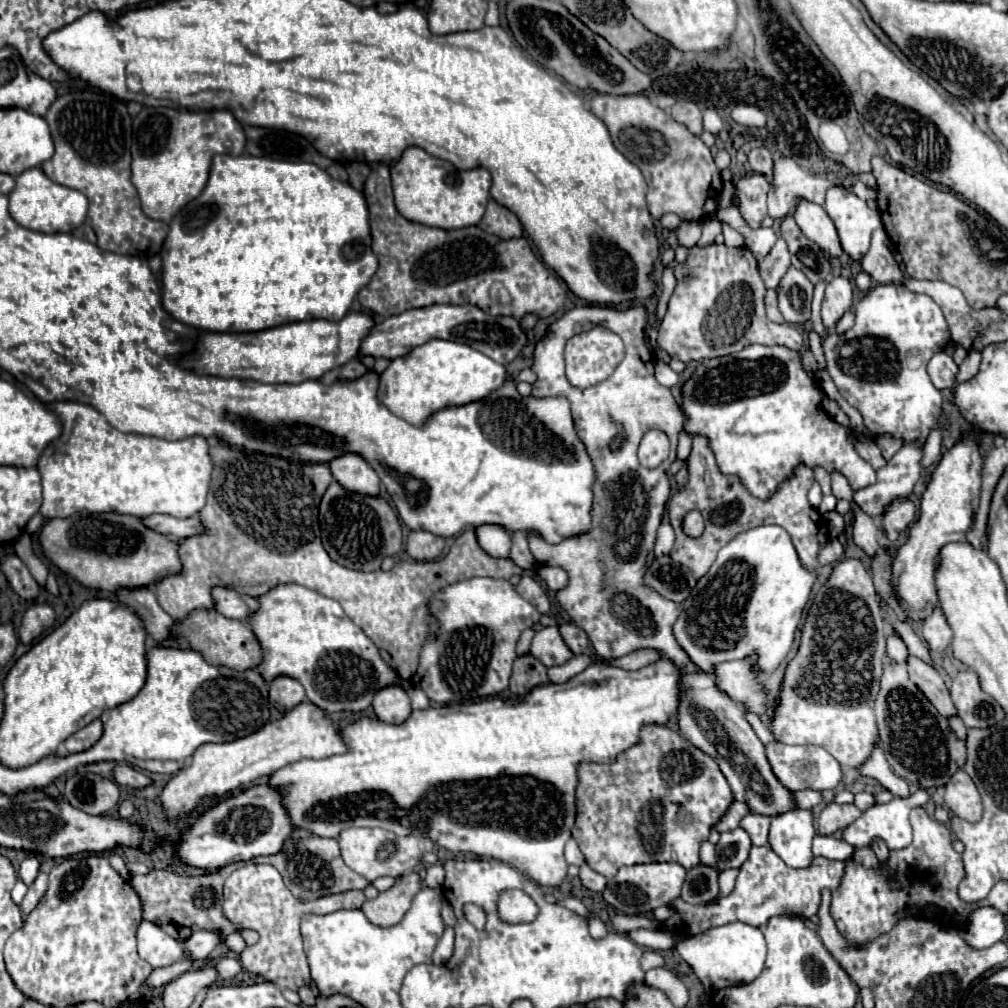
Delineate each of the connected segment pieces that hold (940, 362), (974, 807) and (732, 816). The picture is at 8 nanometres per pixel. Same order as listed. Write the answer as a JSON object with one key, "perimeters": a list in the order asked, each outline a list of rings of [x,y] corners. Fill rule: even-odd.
{"perimeters":[[[[938,352],[936,356],[932,356],[932,360],[928,362],[928,374],[932,378],[932,384],[938,390],[944,388],[952,388],[956,382],[956,372],[958,366],[954,364],[952,356],[948,356],[946,352]]],[[[964,770],[956,772],[956,776],[952,776],[952,780],[946,784],[944,802],[962,820],[978,822],[982,818],[982,802],[978,788]]],[[[734,802],[734,804],[728,808],[724,820],[720,820],[720,824],[716,824],[714,828],[716,828],[718,832],[732,830],[732,828],[736,828],[736,826],[740,824],[740,820],[742,820],[744,814],[748,814],[748,806],[746,806],[746,804],[740,804],[740,802]]]]}

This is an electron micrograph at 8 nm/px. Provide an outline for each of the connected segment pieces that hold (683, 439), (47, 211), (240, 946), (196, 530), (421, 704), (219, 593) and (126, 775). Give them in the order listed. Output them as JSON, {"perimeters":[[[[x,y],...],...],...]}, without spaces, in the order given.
{"perimeters":[[[[682,430],[682,432],[678,434],[678,458],[680,458],[680,460],[686,460],[686,458],[688,458],[690,446],[692,446],[692,434],[686,432],[686,430]]],[[[40,168],[24,170],[16,178],[16,188],[8,194],[8,198],[10,198],[12,218],[20,226],[36,232],[46,232],[46,234],[72,232],[84,222],[88,212],[88,198],[82,192],[52,182]]],[[[238,932],[230,934],[230,936],[226,938],[226,942],[224,942],[224,944],[228,946],[228,950],[230,950],[232,954],[240,954],[240,952],[246,948],[246,944],[244,944],[244,940],[242,940],[242,936],[240,936]]],[[[152,514],[152,516],[146,516],[142,518],[142,522],[152,528],[154,532],[160,532],[168,538],[188,538],[192,534],[200,534],[204,528],[200,524],[200,520],[196,518],[174,518],[174,516],[168,516],[168,514]]],[[[410,688],[410,690],[408,690],[408,696],[410,696],[412,708],[428,708],[428,706],[430,706],[428,696],[426,696],[420,688]]],[[[216,586],[212,588],[212,600],[214,600],[214,608],[226,616],[226,618],[234,618],[234,620],[248,620],[248,616],[256,610],[256,600],[252,596],[244,596],[238,594],[230,588],[222,588]]],[[[116,764],[112,774],[114,774],[114,780],[118,784],[130,786],[130,788],[144,788],[144,786],[148,786],[152,782],[144,772],[136,770],[136,768],[128,766],[128,764]]]]}

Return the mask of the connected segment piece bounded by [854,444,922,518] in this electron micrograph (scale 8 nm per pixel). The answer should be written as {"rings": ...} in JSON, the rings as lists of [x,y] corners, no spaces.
{"rings":[[[918,444],[902,446],[886,466],[876,470],[876,484],[854,492],[854,502],[868,516],[882,516],[894,500],[912,494],[920,478],[920,456],[922,448]]]}

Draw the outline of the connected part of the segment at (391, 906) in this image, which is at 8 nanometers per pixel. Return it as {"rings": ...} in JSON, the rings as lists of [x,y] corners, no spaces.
{"rings":[[[418,872],[404,874],[396,878],[396,882],[388,890],[380,892],[372,900],[366,900],[362,904],[362,912],[368,916],[368,920],[372,920],[372,924],[380,924],[380,926],[398,924],[420,888],[422,888],[422,880]]]}

